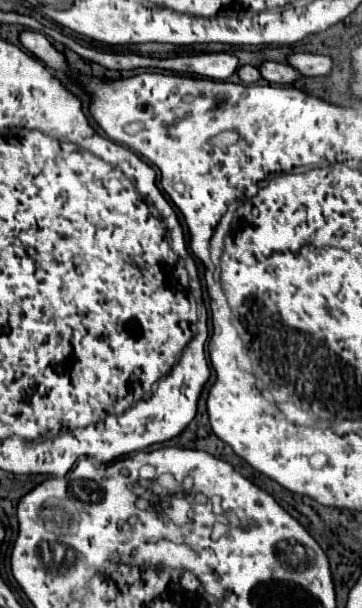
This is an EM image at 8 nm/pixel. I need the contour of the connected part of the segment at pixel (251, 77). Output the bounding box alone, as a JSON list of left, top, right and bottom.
[238,65,262,83]

